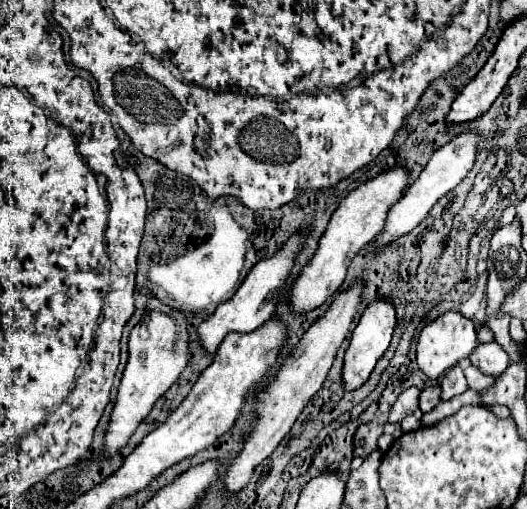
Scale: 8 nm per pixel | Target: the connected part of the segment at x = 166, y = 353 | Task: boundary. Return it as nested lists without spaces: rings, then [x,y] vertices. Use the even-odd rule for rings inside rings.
[[[160,299],[150,301],[146,317],[138,325],[134,325],[128,337],[128,363],[126,363],[124,377],[118,389],[116,405],[112,411],[112,421],[104,437],[108,455],[116,453],[120,447],[126,445],[130,435],[136,431],[138,421],[146,417],[146,413],[152,409],[156,399],[170,389],[170,385],[180,377],[186,365],[188,365],[186,315],[178,309],[164,305]]]

